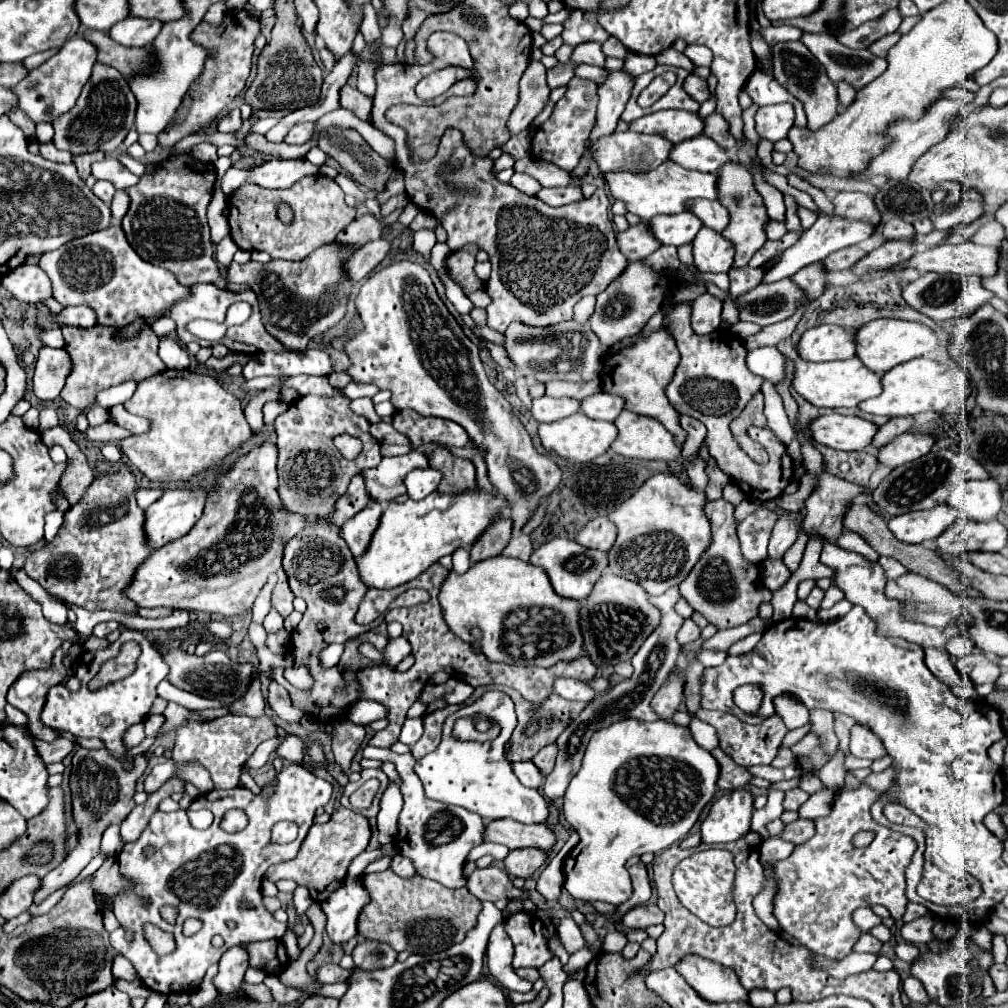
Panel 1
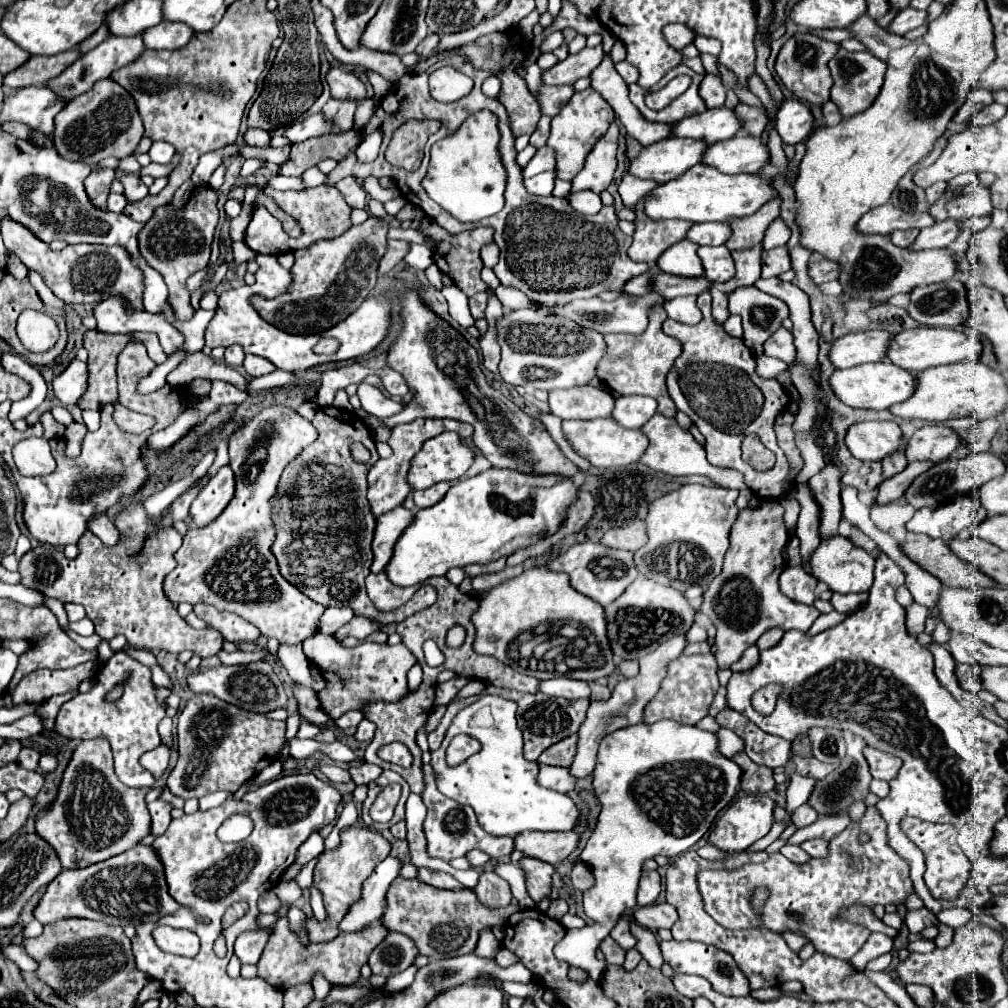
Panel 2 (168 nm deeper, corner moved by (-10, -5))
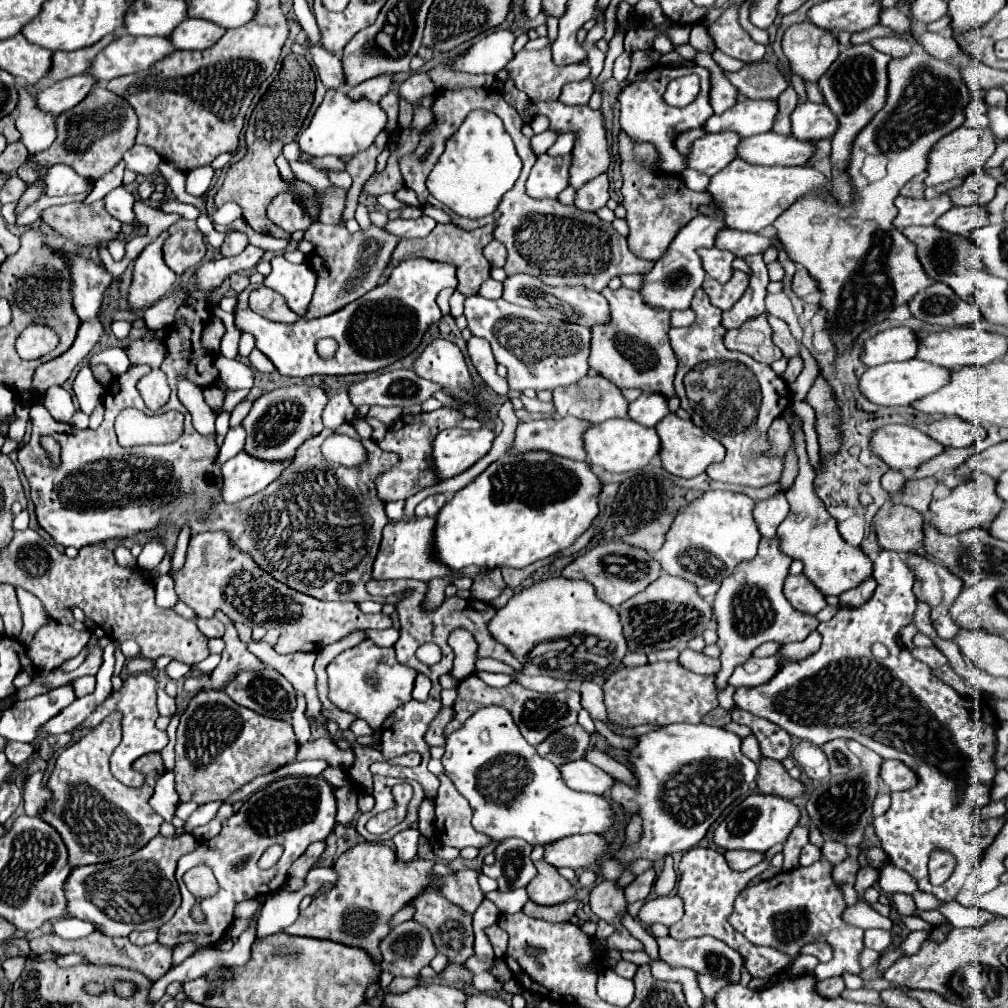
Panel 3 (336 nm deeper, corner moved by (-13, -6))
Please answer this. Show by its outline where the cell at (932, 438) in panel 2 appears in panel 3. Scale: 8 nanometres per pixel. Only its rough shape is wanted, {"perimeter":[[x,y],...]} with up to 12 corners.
{"perimeter":[[960,417],[930,423],[928,435],[946,449],[970,447],[984,427]]}

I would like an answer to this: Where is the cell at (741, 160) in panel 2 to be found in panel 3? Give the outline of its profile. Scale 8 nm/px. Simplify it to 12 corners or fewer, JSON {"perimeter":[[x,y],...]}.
{"perimeter":[[768,131],[742,139],[738,159],[796,167],[812,157],[808,141]]}

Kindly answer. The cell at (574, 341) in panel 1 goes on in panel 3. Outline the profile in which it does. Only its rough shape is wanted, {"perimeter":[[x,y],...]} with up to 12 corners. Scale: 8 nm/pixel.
{"perimeter":[[466,299],[512,391],[588,375],[592,331],[536,309]]}

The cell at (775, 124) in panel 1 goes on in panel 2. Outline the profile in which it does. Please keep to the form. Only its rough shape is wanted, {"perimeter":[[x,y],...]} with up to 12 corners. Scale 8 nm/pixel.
{"perimeter":[[785,100],[775,128],[785,144],[811,134],[815,118],[807,104]]}

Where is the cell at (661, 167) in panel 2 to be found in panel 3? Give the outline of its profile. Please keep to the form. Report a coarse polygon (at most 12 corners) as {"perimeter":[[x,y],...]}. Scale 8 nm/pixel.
{"perimeter":[[736,133],[696,139],[688,167],[706,175],[736,157]]}

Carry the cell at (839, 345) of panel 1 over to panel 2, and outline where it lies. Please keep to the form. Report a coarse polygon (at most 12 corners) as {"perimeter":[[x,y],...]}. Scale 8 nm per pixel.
{"perimeter":[[847,334],[833,342],[829,358],[853,368],[887,358],[893,334]]}

